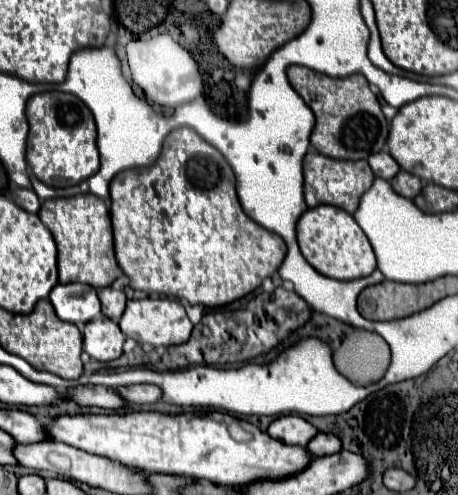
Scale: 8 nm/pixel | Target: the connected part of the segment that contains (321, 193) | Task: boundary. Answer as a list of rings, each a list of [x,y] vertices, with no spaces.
[[[314,151],[306,153],[304,157],[304,197],[308,207],[326,203],[326,205],[336,205],[348,213],[354,213],[358,209],[362,193],[368,191],[372,183],[374,183],[374,173],[366,161],[338,161]]]

